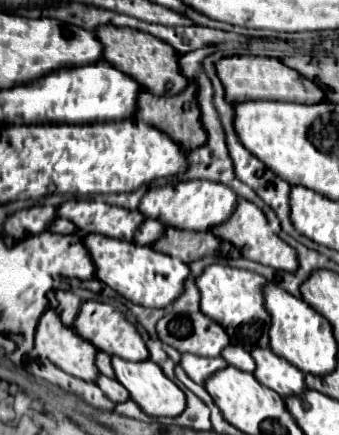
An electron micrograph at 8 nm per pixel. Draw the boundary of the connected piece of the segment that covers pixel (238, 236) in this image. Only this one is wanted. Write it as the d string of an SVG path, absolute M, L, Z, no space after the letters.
M240 199L240 203L236 203L236 215L232 215L232 219L228 219L228 223L224 223L224 227L212 227L212 233L218 239L232 243L242 253L242 257L246 257L250 261L256 261L256 263L262 263L262 265L268 265L274 269L282 269L282 271L296 271L296 267L298 267L296 251L270 231L264 213L246 199Z

